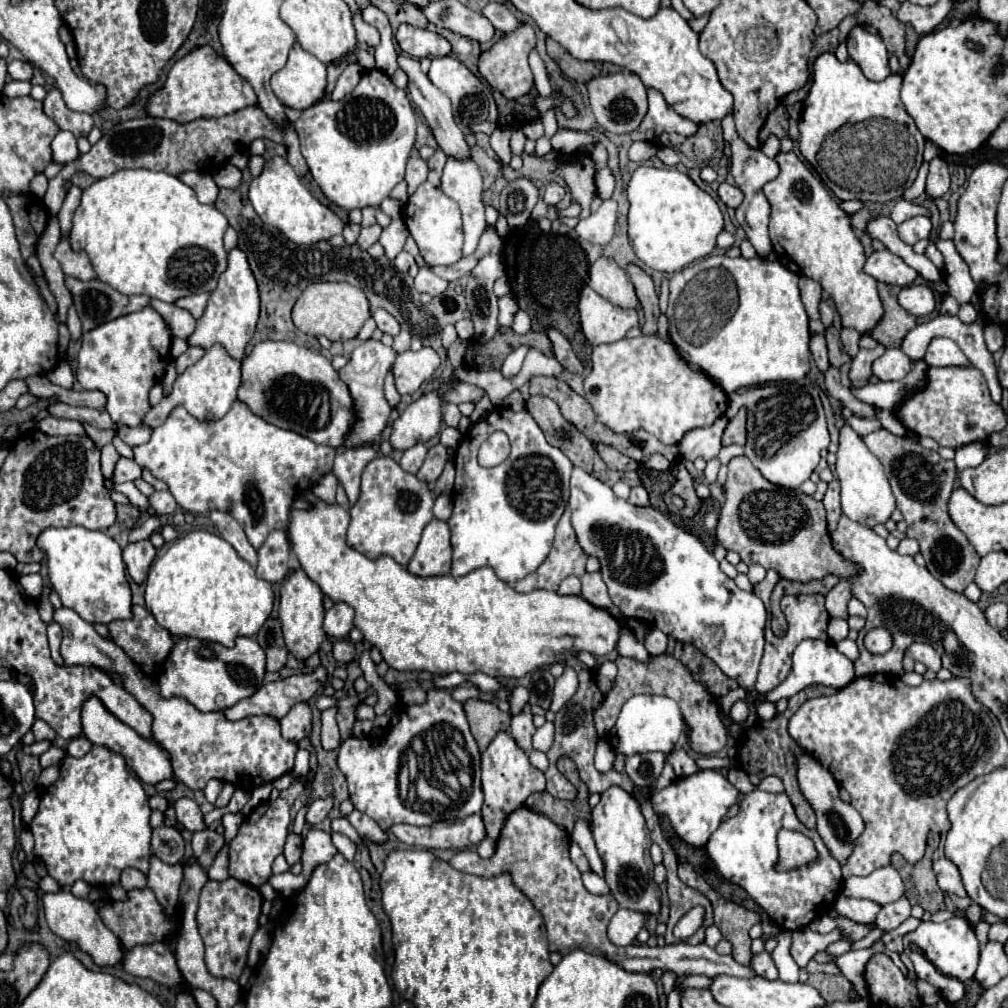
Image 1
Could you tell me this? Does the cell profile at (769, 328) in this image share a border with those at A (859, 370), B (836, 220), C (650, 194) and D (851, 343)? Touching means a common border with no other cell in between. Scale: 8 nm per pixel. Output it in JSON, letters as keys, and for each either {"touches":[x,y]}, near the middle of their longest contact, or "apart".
{"A":"apart","B":{"touches":[787,267]},"C":{"touches":[691,263]},"D":"apart"}

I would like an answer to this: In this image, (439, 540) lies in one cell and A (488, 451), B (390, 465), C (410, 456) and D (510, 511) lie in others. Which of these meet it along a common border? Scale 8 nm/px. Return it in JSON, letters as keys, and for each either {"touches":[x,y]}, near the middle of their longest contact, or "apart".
{"A":"apart","B":{"touches":[419,541]},"C":"apart","D":{"touches":[451,546]}}

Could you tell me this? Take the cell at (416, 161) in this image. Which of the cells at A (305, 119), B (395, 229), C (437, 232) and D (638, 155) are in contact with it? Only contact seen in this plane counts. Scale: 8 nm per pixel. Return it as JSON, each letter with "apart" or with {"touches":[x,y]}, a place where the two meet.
{"A":{"touches":[406,164]},"B":"apart","C":{"touches":[424,180]},"D":"apart"}

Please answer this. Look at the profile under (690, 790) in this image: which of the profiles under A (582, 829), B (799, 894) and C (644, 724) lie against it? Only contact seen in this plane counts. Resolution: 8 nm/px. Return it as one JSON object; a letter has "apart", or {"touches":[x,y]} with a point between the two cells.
{"A":"apart","B":{"touches":[714,831]},"C":"apart"}

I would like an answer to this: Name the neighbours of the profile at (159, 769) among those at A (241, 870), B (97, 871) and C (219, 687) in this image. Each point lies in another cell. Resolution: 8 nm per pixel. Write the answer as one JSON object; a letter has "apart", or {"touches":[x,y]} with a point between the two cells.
{"A":"apart","B":{"touches":[123,758]},"C":"apart"}

